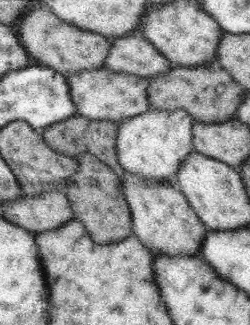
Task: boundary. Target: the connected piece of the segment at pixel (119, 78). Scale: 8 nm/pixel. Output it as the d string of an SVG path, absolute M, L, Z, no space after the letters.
M101 67L91 71L72 71L65 79L77 116L119 123L128 117L141 115L151 108L147 95L147 78L124 72L115 73L107 67Z

